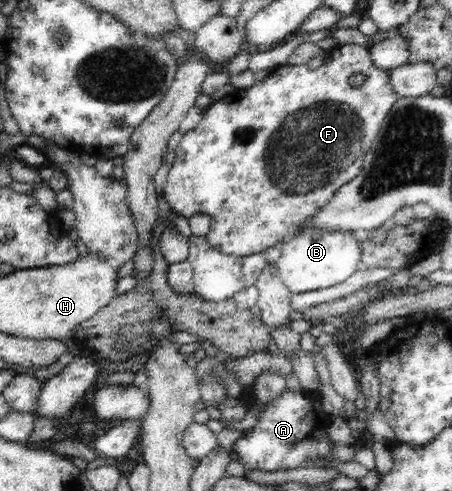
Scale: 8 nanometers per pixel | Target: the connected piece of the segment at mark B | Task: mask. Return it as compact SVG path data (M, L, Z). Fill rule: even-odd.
M306 229L299 235L290 238L280 246L282 255L275 262L279 277L291 293L312 292L321 288L330 288L350 278L361 266L361 243L354 237L354 232L348 230L332 229Z

